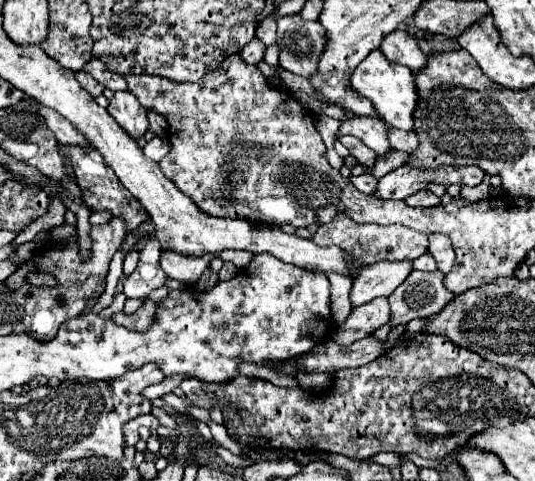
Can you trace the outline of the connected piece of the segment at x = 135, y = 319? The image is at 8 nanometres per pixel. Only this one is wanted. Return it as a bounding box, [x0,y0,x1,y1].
[113,300,155,330]

